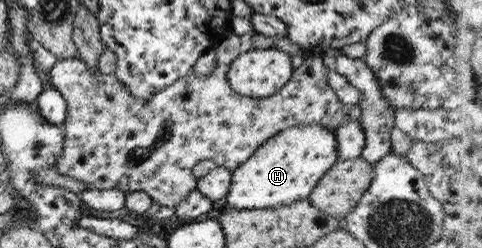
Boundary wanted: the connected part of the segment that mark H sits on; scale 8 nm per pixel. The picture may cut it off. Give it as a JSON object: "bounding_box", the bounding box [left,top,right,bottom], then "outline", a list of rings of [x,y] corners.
{"bounding_box":[225,124,337,210],"outline":[[[319,124],[292,125],[259,145],[230,177],[225,203],[232,210],[277,208],[306,199],[317,180],[337,161],[335,133]]]}

